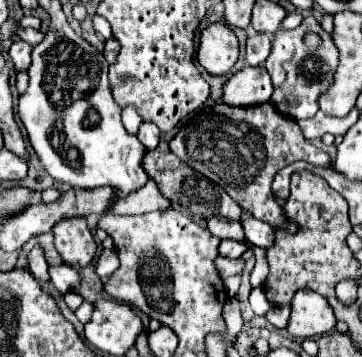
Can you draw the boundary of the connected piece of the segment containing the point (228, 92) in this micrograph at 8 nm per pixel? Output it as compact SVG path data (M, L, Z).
M245 67L231 75L223 85L223 103L245 107L269 101L273 85L265 67Z

